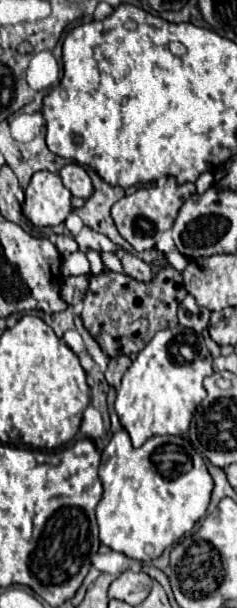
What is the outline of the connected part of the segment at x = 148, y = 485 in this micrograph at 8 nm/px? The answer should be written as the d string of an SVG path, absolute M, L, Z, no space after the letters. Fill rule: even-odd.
M119 430L101 454L99 478L103 482L103 496L95 508L99 540L145 564L205 516L213 490L203 458L183 436L151 436L141 448L133 448L129 434Z

